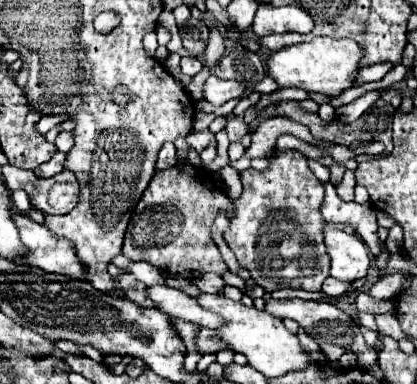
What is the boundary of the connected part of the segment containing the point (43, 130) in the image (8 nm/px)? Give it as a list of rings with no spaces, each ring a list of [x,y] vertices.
[[[66,114],[60,116],[43,116],[36,124],[35,129],[42,135],[45,135],[54,126],[59,125],[61,122],[69,120]]]

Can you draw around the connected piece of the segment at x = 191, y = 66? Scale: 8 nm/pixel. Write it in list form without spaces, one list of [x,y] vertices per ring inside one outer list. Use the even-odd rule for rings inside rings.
[[[182,58],[182,64],[180,64],[182,72],[188,74],[188,76],[194,76],[202,70],[202,64],[196,60],[196,58]]]

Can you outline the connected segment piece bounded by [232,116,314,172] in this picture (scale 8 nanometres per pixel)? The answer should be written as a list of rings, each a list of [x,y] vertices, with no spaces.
[[[276,116],[272,120],[266,120],[264,124],[258,126],[258,130],[252,132],[252,144],[250,148],[246,150],[246,154],[238,160],[238,162],[232,162],[232,166],[242,172],[246,168],[250,168],[250,160],[254,158],[266,158],[268,152],[276,146],[276,138],[280,134],[292,134],[304,142],[312,142],[312,134],[308,132],[308,128],[304,124],[298,124],[298,122],[292,122],[290,118],[284,118],[284,116]]]

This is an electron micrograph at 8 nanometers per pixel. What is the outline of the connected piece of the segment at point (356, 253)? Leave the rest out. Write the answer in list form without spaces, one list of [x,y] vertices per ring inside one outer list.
[[[324,222],[322,234],[332,260],[330,276],[354,282],[368,274],[368,248],[356,234],[346,234],[330,222]]]

